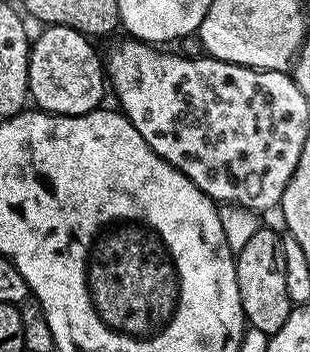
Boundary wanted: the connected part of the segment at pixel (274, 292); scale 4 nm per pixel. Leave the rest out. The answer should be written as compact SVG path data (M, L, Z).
M269 228L258 230L256 236L252 236L252 240L248 240L248 244L244 244L244 248L237 251L234 267L236 268L236 284L240 292L240 304L249 329L259 330L268 336L280 332L280 328L284 328L284 320L288 320L292 309L286 277L284 277L282 234L279 231L269 230Z

